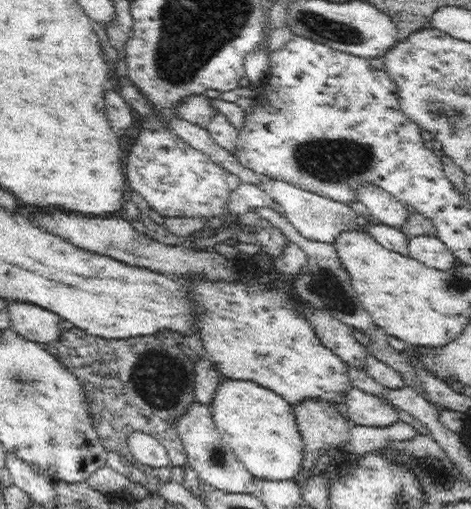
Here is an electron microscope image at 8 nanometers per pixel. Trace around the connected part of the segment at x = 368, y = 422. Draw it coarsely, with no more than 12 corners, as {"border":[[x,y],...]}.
{"border":[[359,388],[346,406],[352,425],[387,429],[392,405]]}

